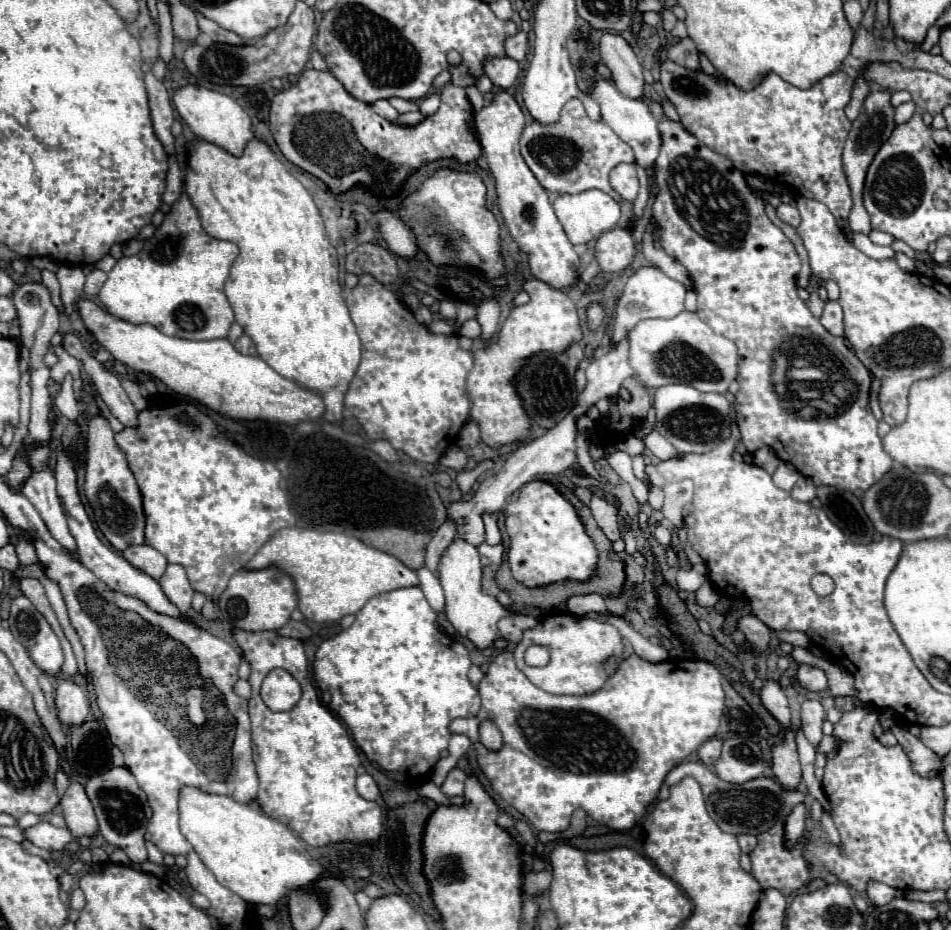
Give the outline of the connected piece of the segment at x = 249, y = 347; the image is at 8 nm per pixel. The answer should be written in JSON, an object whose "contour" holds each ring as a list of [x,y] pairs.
{"contour":[[[245,334],[235,342],[235,350],[237,350],[237,352],[243,352],[243,354],[249,354],[249,356],[255,356],[255,354],[257,354],[255,344],[253,344],[251,338],[245,336]]]}

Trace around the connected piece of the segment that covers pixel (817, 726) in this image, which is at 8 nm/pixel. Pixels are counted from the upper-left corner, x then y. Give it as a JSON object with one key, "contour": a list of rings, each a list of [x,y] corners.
{"contour":[[[805,700],[801,704],[801,722],[803,722],[803,734],[805,738],[817,748],[821,738],[823,738],[823,732],[821,732],[821,726],[823,726],[823,720],[825,720],[825,710],[821,706],[821,702],[817,700]]]}

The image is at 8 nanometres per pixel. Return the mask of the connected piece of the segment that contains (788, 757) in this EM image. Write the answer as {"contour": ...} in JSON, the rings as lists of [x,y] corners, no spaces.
{"contour":[[[787,732],[785,740],[773,746],[773,772],[783,788],[793,790],[801,782],[801,766],[793,732]]]}

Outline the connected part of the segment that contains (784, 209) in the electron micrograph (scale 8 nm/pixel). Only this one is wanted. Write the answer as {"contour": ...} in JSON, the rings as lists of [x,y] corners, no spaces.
{"contour":[[[781,202],[775,210],[777,210],[777,216],[779,216],[783,222],[791,224],[793,228],[797,228],[797,226],[799,226],[801,216],[799,216],[799,210],[797,210],[795,206],[791,206],[791,204],[783,204],[783,202]]]}

